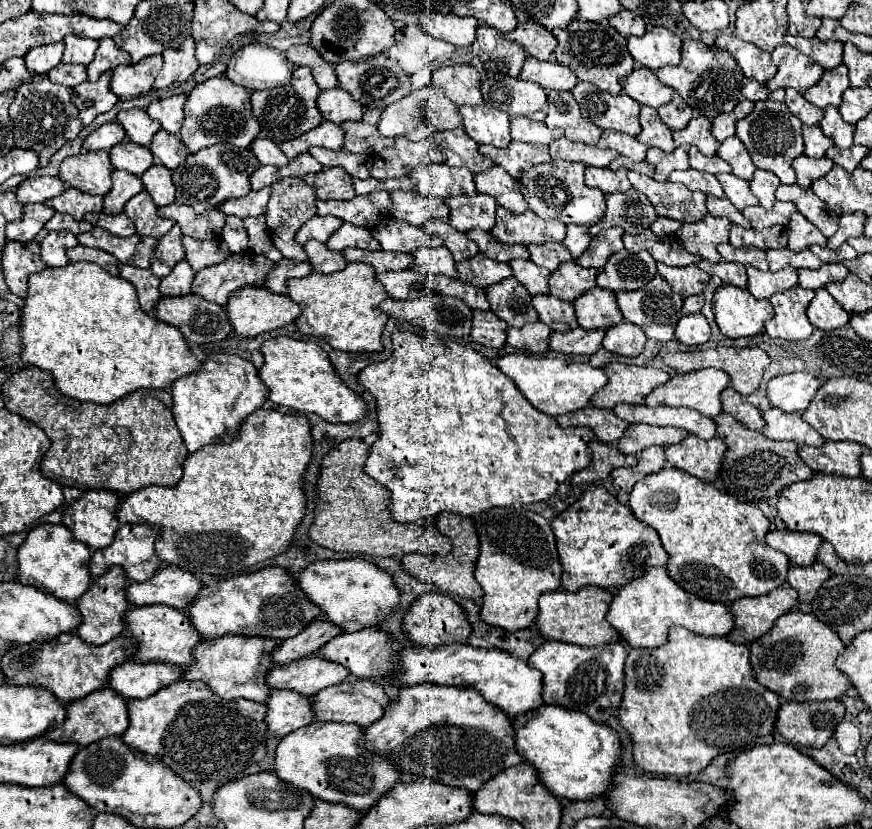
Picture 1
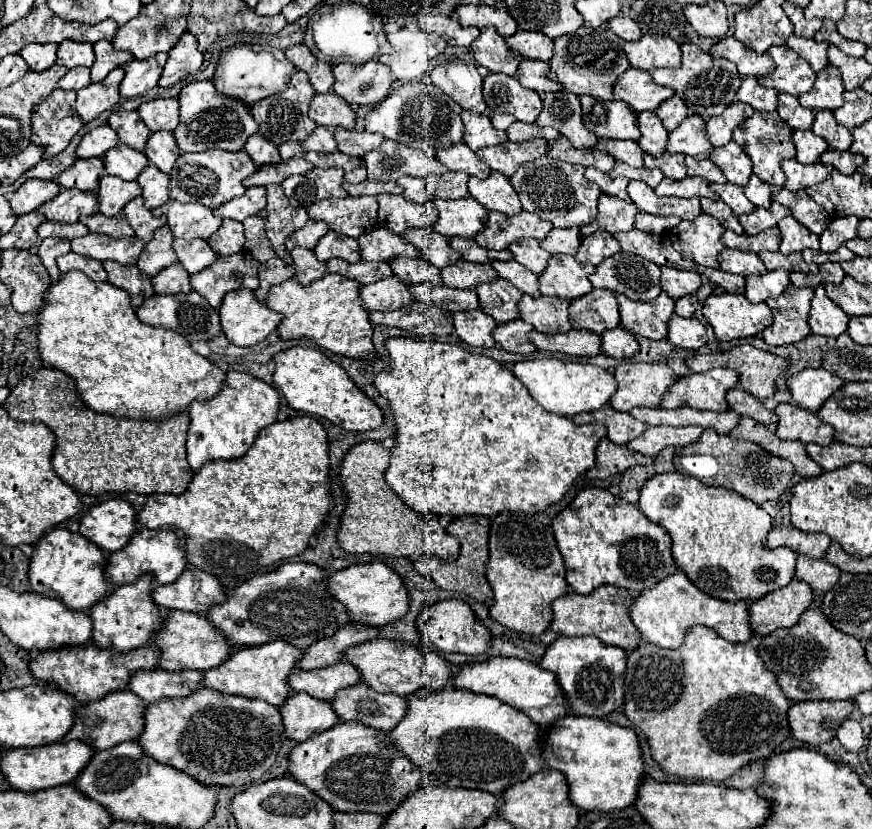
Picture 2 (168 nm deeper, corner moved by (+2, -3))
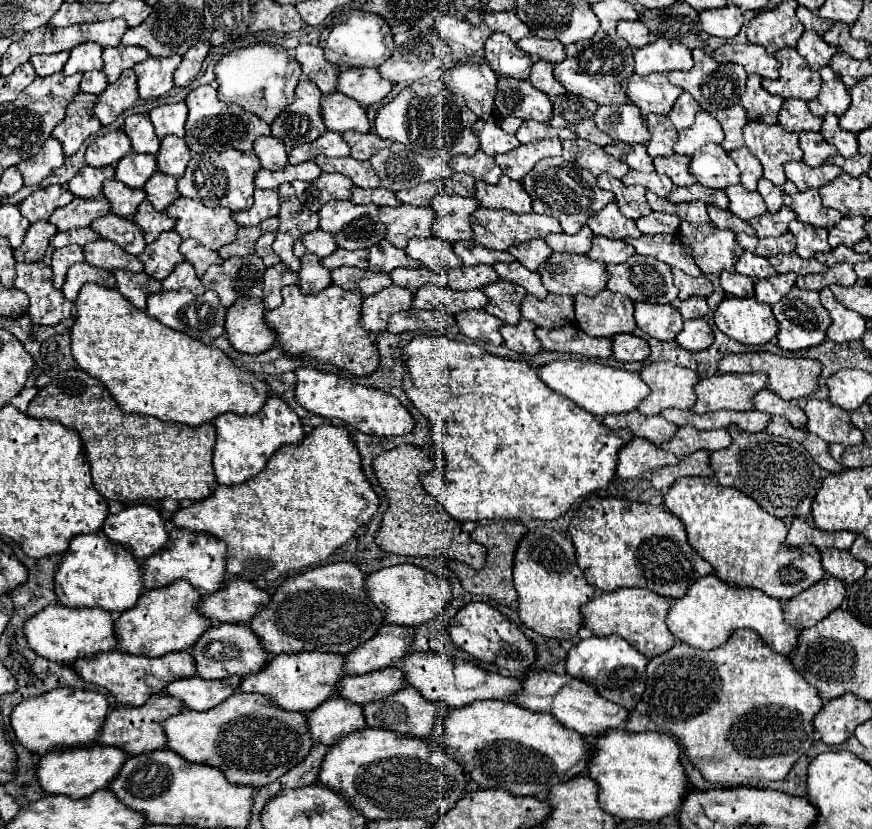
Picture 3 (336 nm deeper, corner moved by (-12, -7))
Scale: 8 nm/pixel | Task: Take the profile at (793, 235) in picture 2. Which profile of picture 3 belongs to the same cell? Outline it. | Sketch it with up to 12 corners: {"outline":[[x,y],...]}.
{"outline":[[794,219],[788,231],[796,237],[796,253],[812,259],[830,251],[828,231]]}

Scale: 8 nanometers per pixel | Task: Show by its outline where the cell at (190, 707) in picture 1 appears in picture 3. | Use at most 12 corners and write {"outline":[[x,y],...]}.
{"outline":[[236,691],[162,723],[168,747],[262,787],[312,751],[308,717]]}

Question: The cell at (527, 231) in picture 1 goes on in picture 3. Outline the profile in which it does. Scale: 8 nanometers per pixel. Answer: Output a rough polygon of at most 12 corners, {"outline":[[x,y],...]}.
{"outline":[[476,209],[474,243],[506,251],[560,233],[538,213]]}

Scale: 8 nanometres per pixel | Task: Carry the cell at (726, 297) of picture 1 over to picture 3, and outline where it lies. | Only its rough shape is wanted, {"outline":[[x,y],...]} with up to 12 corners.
{"outline":[[754,297],[722,299],[714,321],[744,345],[778,333],[772,307]]}

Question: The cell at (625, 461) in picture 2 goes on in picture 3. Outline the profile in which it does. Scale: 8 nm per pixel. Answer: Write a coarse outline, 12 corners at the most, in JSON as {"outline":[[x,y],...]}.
{"outline":[[634,437],[618,453],[618,477],[634,479],[680,459]]}

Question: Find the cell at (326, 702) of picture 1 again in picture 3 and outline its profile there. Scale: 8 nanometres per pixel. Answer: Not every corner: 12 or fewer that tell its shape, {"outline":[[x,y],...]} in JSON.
{"outline":[[406,687],[364,705],[368,727],[430,737],[448,705]]}

